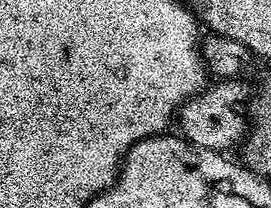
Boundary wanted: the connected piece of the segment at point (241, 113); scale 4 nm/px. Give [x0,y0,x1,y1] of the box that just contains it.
[177,78,251,152]

